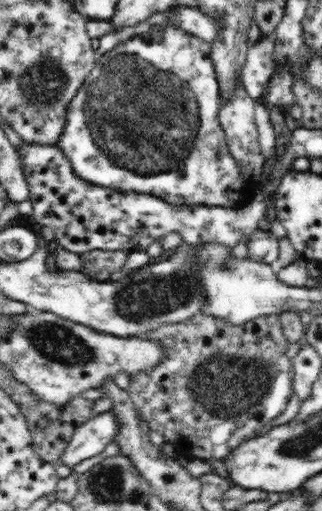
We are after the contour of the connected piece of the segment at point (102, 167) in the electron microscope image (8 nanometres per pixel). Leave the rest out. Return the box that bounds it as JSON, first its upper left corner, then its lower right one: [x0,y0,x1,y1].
[58,25,257,210]

